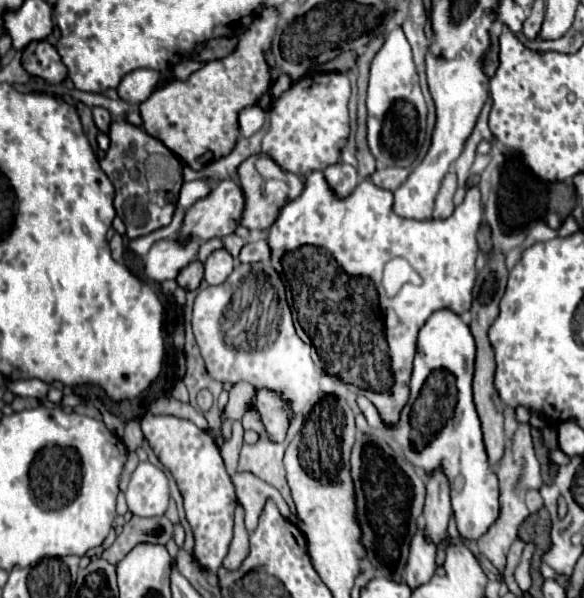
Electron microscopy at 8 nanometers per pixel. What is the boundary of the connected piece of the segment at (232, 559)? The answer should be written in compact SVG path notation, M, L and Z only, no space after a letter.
M237 506L235 512L235 534L233 534L233 542L229 546L229 554L223 560L223 568L225 570L235 570L239 568L239 564L243 564L243 560L247 558L249 552L249 534L243 526L243 508Z

